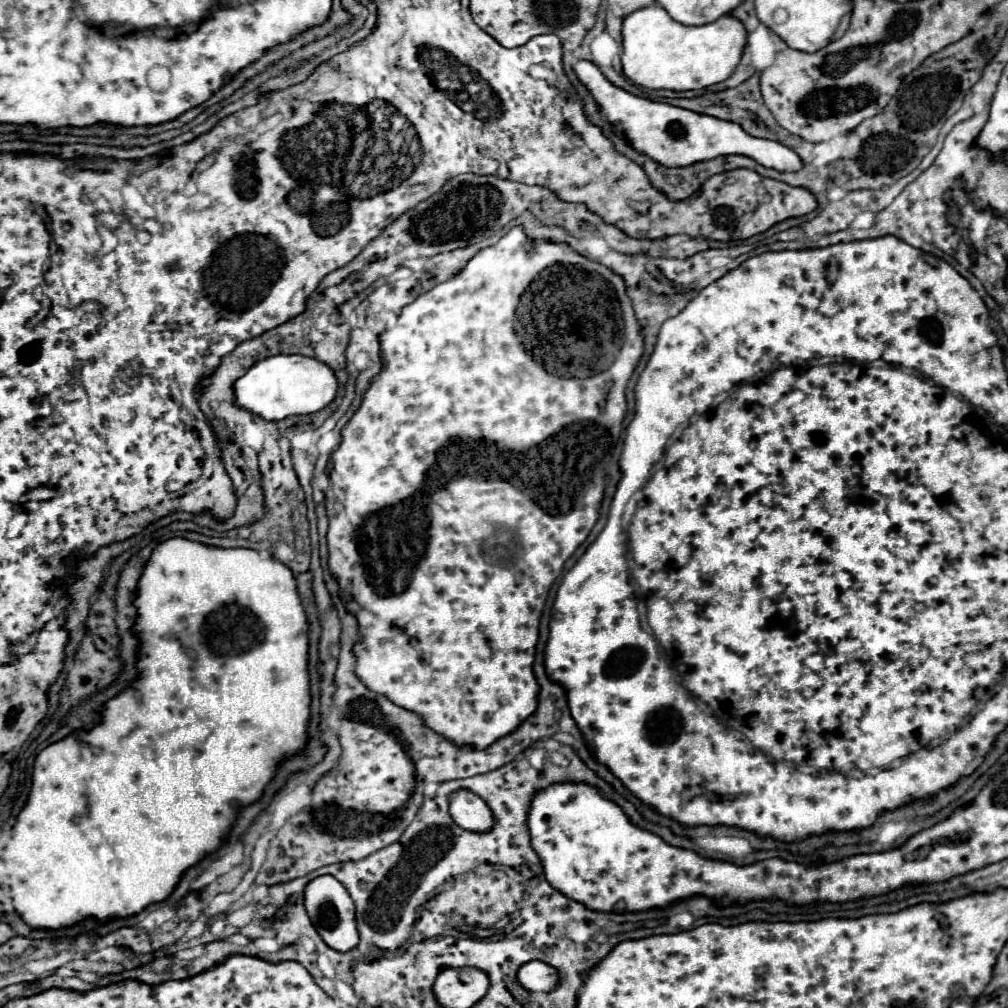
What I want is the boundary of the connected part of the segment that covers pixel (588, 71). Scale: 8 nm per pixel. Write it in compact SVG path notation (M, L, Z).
M579 60L573 64L573 72L577 74L579 82L589 90L593 100L597 102L601 114L607 118L607 122L613 126L613 130L639 152L649 156L661 166L669 168L681 168L681 166L691 166L695 162L705 162L713 160L717 156L729 156L729 154L741 154L747 158L753 158L765 168L773 168L777 172L799 172L803 168L801 158L787 146L765 140L765 138L755 138L745 134L741 126L735 122L719 120L713 116L697 114L691 110L683 110L665 102L651 102L647 98L633 96L617 86L613 86L601 70L587 60Z

